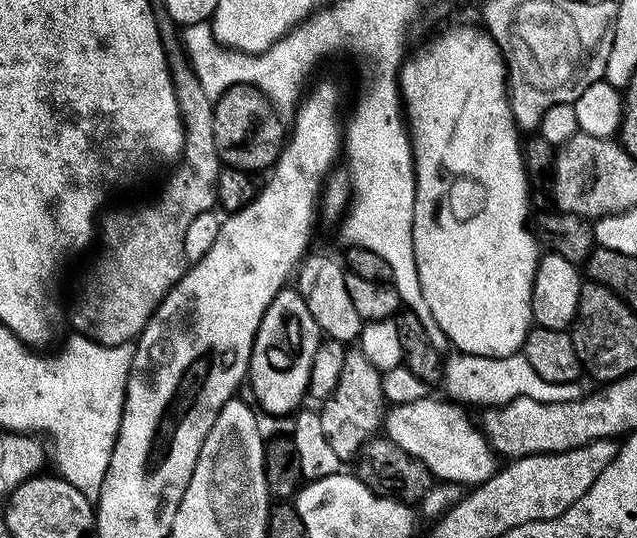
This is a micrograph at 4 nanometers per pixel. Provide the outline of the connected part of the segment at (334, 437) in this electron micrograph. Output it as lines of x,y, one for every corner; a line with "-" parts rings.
346,350
343,373
339,373
339,385
335,385
335,393
331,393
331,397
322,400
318,410
322,432
340,462
352,462
363,444
382,426
385,400
381,392
381,377
382,372
371,361
367,361
361,350

